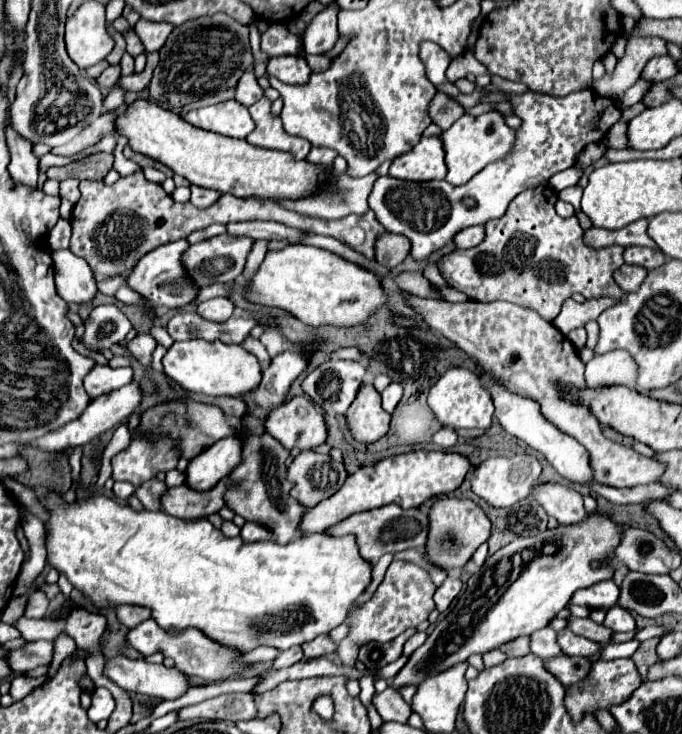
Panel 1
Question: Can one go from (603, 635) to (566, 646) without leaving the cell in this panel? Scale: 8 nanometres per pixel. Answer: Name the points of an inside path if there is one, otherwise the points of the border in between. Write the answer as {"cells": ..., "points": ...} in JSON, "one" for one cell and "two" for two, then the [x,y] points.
{"cells":"two","points":[[568,628],[571,631],[573,631],[573,633],[576,633],[581,637],[586,637],[591,641],[596,641],[597,643],[600,643],[603,647]]}

